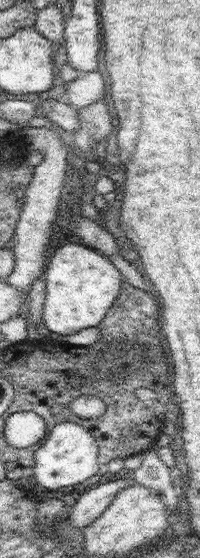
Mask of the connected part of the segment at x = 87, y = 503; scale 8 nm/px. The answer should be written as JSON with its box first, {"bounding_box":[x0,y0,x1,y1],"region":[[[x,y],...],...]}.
{"bounding_box":[67,476,132,530],"region":[[[128,476],[123,479],[118,478],[114,482],[100,484],[98,488],[88,490],[80,498],[76,498],[74,506],[68,506],[70,512],[67,520],[70,520],[72,526],[83,530],[88,525],[91,525],[108,506],[112,505],[116,495],[120,491],[128,489],[132,482],[130,476]]]}

